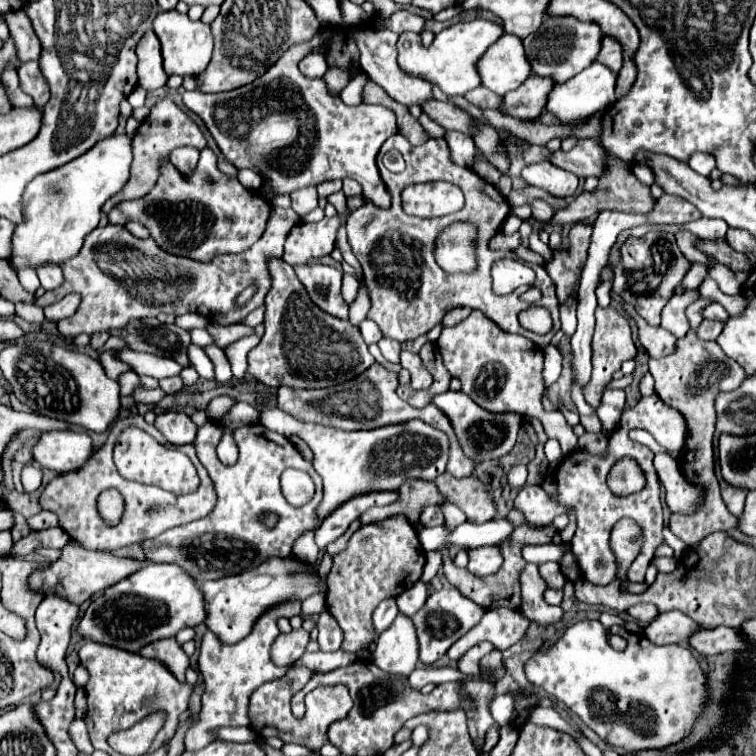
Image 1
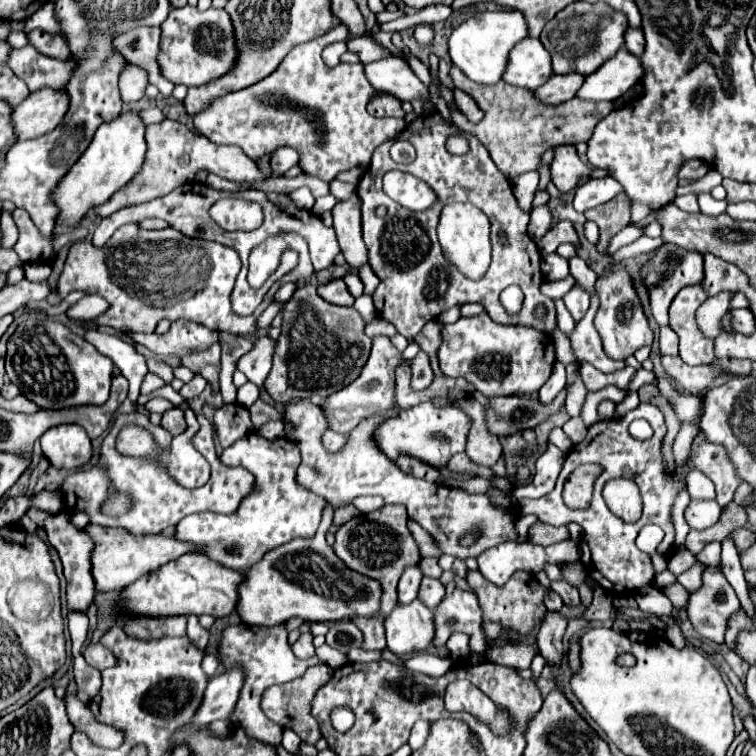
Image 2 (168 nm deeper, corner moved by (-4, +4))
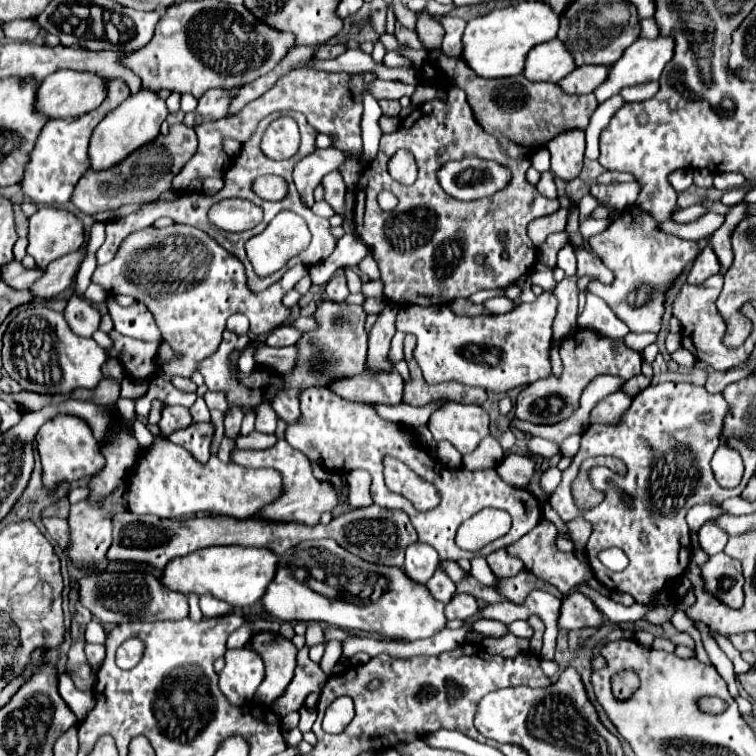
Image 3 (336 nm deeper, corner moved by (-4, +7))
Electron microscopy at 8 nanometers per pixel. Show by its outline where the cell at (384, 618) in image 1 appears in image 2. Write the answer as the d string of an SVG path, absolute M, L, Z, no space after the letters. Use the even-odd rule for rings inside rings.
M413 564L413 566L407 566L401 580L399 580L399 604L409 604L413 598L417 598L417 590L419 590L419 584L421 584L421 578L423 578L423 572L421 572L421 566L419 564Z

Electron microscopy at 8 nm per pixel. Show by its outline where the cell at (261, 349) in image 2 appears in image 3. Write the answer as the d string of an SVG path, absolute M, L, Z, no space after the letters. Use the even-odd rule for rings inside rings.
M281 325L267 335L265 343L269 347L285 347L285 345L295 345L297 337L301 337L301 331L289 327L289 325Z

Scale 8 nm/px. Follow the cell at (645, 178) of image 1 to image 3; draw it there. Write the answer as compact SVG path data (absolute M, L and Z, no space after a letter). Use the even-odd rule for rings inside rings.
M747 187L747 189L729 189L729 191L725 191L725 193L723 193L723 197L721 197L721 203L725 203L725 205L739 203L739 201L743 199L743 195L745 195L749 189L751 189L751 187Z

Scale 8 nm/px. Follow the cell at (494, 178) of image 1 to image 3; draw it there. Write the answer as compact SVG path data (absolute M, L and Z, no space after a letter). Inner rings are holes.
M439 49L429 53L431 63L441 67L449 83L461 87L467 93L467 101L473 109L477 123L499 141L505 155L519 159L529 157L535 149L547 145L559 133L571 129L587 129L593 111L597 109L597 99L589 95L567 95L555 83L531 83L521 75L503 79L481 79L477 77L461 59L445 57Z

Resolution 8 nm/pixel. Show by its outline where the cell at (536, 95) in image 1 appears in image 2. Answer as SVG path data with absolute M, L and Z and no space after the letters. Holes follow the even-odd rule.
M575 72L565 74L565 76L553 74L541 88L535 90L535 96L547 104L561 104L577 94L577 88L581 88L583 80L585 78Z

